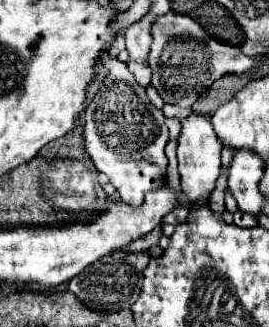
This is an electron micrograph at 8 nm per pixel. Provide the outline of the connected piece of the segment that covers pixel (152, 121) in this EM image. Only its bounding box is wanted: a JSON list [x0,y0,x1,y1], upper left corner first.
[82,53,168,207]

